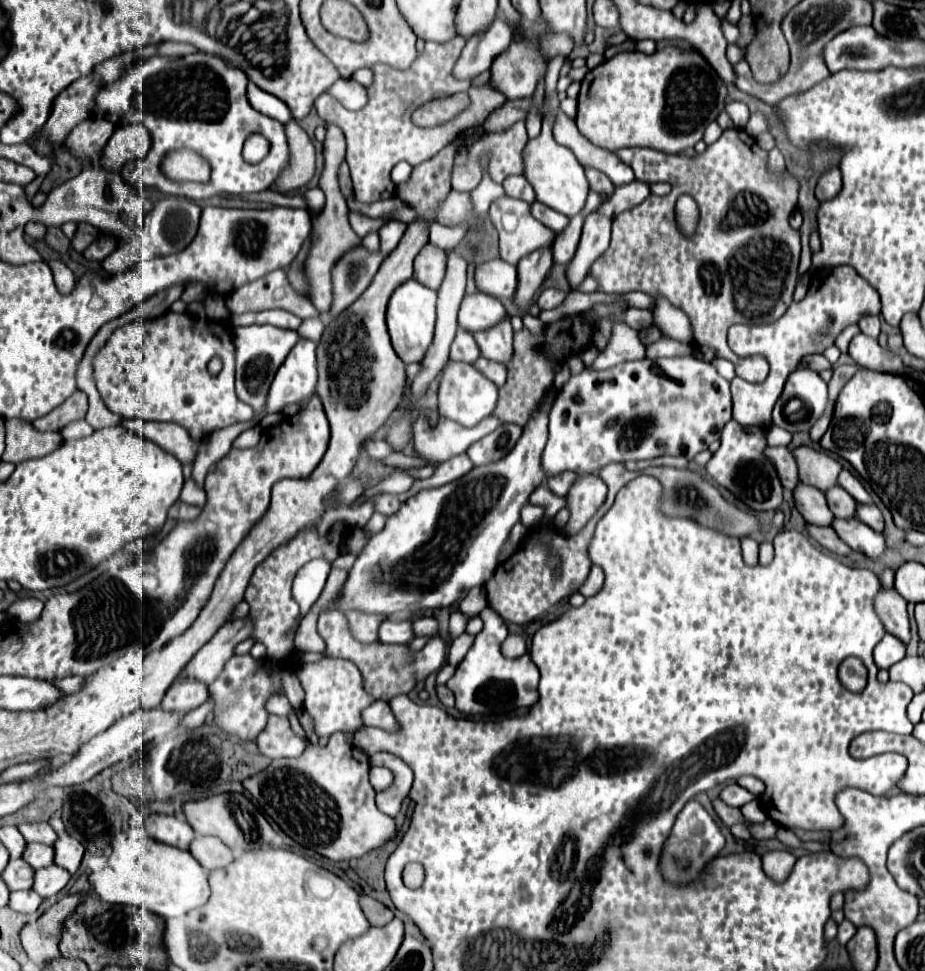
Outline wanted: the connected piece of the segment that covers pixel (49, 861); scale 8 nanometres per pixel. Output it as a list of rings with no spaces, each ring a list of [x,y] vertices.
[[[27,843],[23,855],[21,855],[33,869],[49,867],[53,865],[53,847],[41,845],[41,843]]]

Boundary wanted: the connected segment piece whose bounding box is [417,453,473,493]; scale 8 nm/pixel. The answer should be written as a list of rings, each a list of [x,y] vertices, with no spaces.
[[[465,453],[459,455],[459,457],[453,457],[451,461],[437,465],[435,473],[433,473],[429,479],[417,481],[417,485],[419,485],[417,493],[419,493],[421,489],[427,489],[427,487],[441,487],[441,485],[445,485],[445,483],[449,483],[449,481],[455,481],[455,479],[463,477],[465,473],[469,473],[471,469],[473,469],[473,463],[471,463],[471,459],[469,459]]]

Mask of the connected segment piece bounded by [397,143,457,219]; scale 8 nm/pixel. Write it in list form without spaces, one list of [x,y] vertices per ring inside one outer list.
[[[449,143],[435,157],[413,167],[409,181],[397,187],[397,197],[415,207],[423,219],[433,219],[435,209],[451,191],[451,169],[457,145]]]

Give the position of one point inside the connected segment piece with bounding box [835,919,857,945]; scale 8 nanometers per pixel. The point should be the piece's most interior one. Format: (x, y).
(846, 931)

